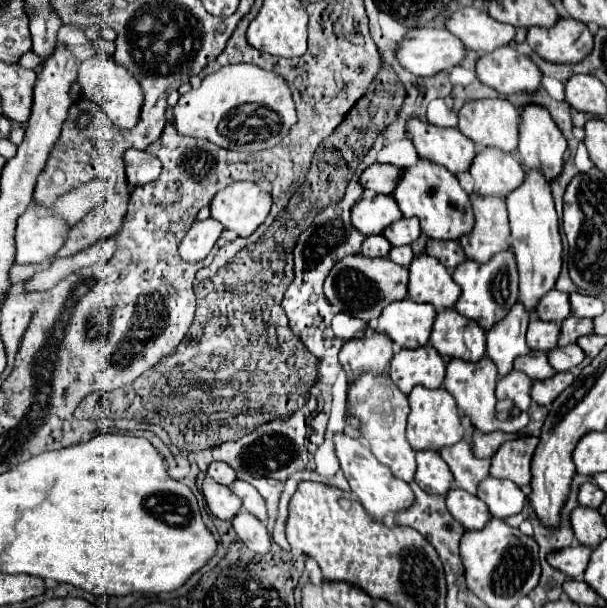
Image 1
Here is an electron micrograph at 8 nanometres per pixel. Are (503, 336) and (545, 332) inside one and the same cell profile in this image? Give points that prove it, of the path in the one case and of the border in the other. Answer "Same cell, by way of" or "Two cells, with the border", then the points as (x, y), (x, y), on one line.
Two cells, with the border (531, 351), (530, 347), (528, 347), (527, 344), (526, 335), (528, 325), (530, 324), (531, 318), (533, 316)

